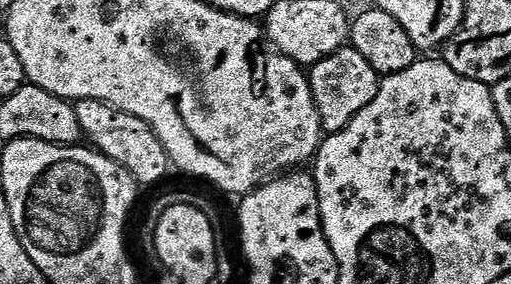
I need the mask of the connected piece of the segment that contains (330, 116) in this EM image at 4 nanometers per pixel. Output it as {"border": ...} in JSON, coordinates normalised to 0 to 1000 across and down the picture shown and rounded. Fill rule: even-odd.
{"border":[[[689,165],[640,194],[640,208],[603,246],[601,268],[624,391],[628,447],[638,472],[659,468],[679,447],[679,433],[687,433],[687,419],[695,419],[695,405],[703,405],[703,391],[726,363],[726,349],[734,349],[738,310],[748,289],[734,236],[726,236],[726,222],[718,222],[718,208],[710,208],[710,194],[703,194],[703,180]]]}

